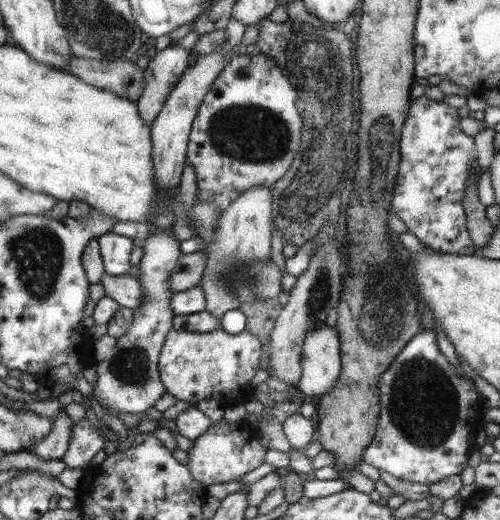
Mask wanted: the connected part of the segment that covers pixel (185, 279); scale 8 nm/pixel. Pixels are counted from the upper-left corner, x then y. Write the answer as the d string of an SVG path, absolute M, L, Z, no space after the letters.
M200 251L180 255L176 268L166 279L168 291L178 293L200 286L204 269L205 259L200 255Z

